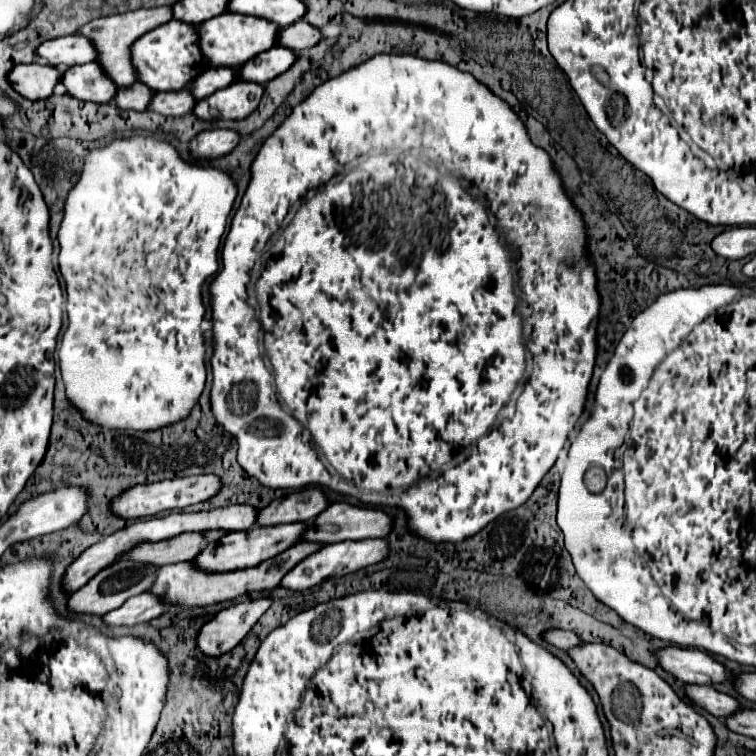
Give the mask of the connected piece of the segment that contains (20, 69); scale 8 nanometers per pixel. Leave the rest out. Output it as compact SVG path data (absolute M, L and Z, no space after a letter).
M19 64L11 70L9 82L15 92L27 100L45 100L53 94L53 88L61 82L63 74L49 64Z

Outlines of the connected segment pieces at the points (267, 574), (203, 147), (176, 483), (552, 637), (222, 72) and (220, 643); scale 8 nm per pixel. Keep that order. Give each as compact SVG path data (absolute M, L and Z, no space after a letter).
M299 542L295 546L291 546L289 550L277 554L275 558L269 558L265 562L261 562L259 566L253 568L245 568L245 570L231 570L231 572L219 572L219 574L209 574L199 570L193 562L181 562L181 564L169 564L169 566L161 566L159 568L159 576L155 586L149 590L151 594L159 596L165 602L173 602L173 606L183 606L183 608L191 608L191 606L207 606L207 604L217 604L223 600L233 600L245 592L253 592L253 590L269 590L273 586L279 586L281 578L293 568L297 566L301 560L305 560L307 556L311 556L313 552L317 552L323 546L313 546L313 542Z
M207 130L195 136L189 144L195 158L219 158L229 154L239 144L239 132L235 130Z
M205 474L205 476L185 476L185 478L175 478L175 480L163 480L163 482L153 482L153 484L141 484L133 486L131 490L123 492L119 498L113 500L113 512L121 518L147 518L155 516L159 512L167 510L183 510L191 504L207 502L213 498L219 490L223 488L221 478L215 474Z
M549 630L543 634L545 640L561 650L571 650L575 646L581 646L583 640L575 634L575 632L567 632L567 630Z
M211 66L205 72L201 72L189 88L195 94L195 98L201 100L201 98L207 98L209 94L213 94L221 88L227 88L235 80L237 80L235 68L215 68L215 66Z
M257 598L219 610L207 624L203 624L197 636L201 652L207 656L221 656L233 650L247 636L253 624L265 614L271 602L271 598Z

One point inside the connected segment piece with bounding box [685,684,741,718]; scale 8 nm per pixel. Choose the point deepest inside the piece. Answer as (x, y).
(721, 705)

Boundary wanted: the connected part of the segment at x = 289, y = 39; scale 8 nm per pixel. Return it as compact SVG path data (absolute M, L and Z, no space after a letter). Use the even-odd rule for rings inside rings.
M299 20L299 22L291 24L289 28L283 28L281 30L277 44L287 46L287 48L297 50L297 52L303 52L309 46L315 46L321 38L323 38L323 34L321 34L319 28L303 22L303 20Z

